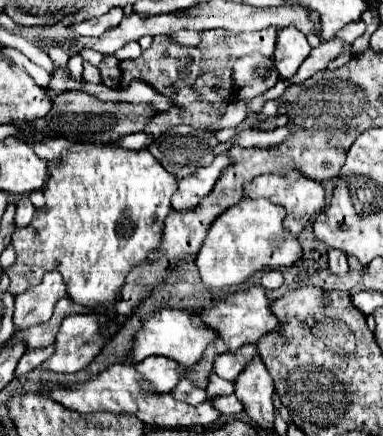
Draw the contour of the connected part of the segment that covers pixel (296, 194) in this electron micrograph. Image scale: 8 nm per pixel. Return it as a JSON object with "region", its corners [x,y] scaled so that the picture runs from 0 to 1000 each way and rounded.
{"region":[[[760,392],[749,401],[676,401],[666,406],[661,415],[640,420],[634,424],[634,447],[650,452],[650,456],[676,456],[676,452],[692,452],[702,456],[708,466],[723,466],[734,475],[744,475],[744,502],[739,502],[739,521],[760,534],[760,539],[775,539],[796,516],[802,507],[828,493],[843,470],[849,470],[849,456],[843,456],[843,429],[817,415],[817,411],[802,411],[796,401],[781,401],[775,392]]]}

